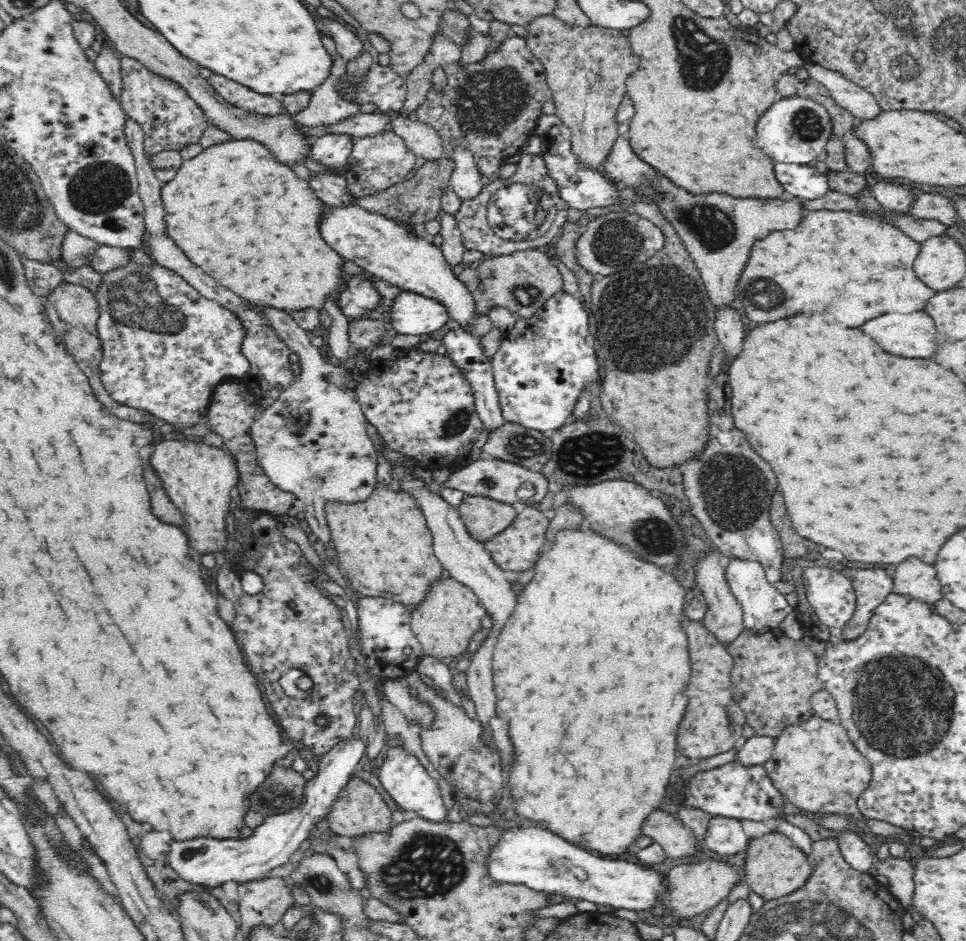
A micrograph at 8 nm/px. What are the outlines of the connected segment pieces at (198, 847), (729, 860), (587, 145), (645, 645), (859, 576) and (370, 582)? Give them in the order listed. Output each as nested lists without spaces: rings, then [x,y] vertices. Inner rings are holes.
[[[351,736],[349,740],[340,742],[323,753],[316,776],[307,782],[305,803],[296,810],[267,817],[264,823],[254,829],[251,837],[224,840],[197,838],[184,842],[176,842],[171,838],[166,840],[167,862],[180,878],[204,888],[218,888],[230,881],[240,886],[267,879],[268,874],[290,862],[290,856],[308,838],[308,830],[312,828],[312,824],[330,811],[332,803],[351,777],[366,748],[361,738],[352,739]]]
[[[744,851],[722,856],[722,858],[708,858],[697,864],[686,863],[680,865],[676,862],[667,865],[669,881],[673,886],[669,900],[669,910],[671,913],[679,915],[681,918],[694,917],[717,904],[730,894],[734,886],[742,880],[745,872]]]
[[[554,14],[534,18],[524,26],[526,36],[522,38],[526,47],[545,68],[555,115],[570,129],[571,149],[584,164],[598,168],[619,136],[619,106],[627,94],[629,76],[640,66],[629,37],[596,25],[586,28],[570,25]]]
[[[586,522],[578,527],[571,527],[568,529],[558,530],[558,533],[553,537],[552,541],[546,542],[538,552],[538,558],[531,567],[534,576],[528,584],[523,586],[520,590],[520,594],[516,596],[517,604],[515,605],[514,612],[509,616],[507,623],[498,635],[498,640],[494,649],[494,660],[492,660],[492,672],[494,672],[494,690],[496,690],[496,696],[498,696],[498,716],[506,716],[508,722],[510,722],[510,736],[514,740],[514,746],[516,746],[516,752],[518,752],[518,758],[516,758],[516,764],[507,776],[507,780],[513,784],[512,790],[516,797],[515,810],[518,815],[534,820],[545,820],[549,823],[548,829],[558,834],[566,834],[564,830],[568,830],[568,834],[604,834],[604,836],[563,836],[567,841],[571,843],[576,842],[580,844],[580,847],[590,849],[593,852],[598,852],[604,855],[620,855],[626,848],[630,846],[634,847],[634,840],[640,835],[640,824],[642,820],[652,812],[652,810],[658,811],[658,806],[662,804],[662,798],[666,796],[666,786],[668,786],[668,779],[674,764],[676,764],[676,758],[674,758],[674,750],[676,750],[676,728],[678,728],[678,722],[686,710],[686,702],[688,698],[680,698],[682,696],[682,690],[686,688],[688,684],[688,678],[690,678],[690,655],[689,655],[689,640],[688,635],[684,632],[684,626],[682,626],[682,616],[685,616],[686,603],[686,588],[678,582],[678,578],[672,571],[661,565],[654,564],[654,562],[648,562],[644,558],[640,558],[636,552],[632,552],[625,542],[618,542],[614,538],[606,537],[602,533],[594,530],[591,522]]]
[[[840,568],[840,572],[852,580],[857,597],[856,611],[845,630],[845,636],[852,638],[866,630],[878,606],[884,604],[886,598],[894,593],[894,586],[892,576],[882,568]]]
[[[378,478],[375,482],[374,490],[371,491],[371,494],[362,501],[359,502],[342,502],[338,500],[330,500],[324,504],[324,519],[327,523],[328,529],[331,533],[331,540],[334,543],[338,560],[340,560],[342,568],[348,572],[349,582],[351,583],[351,588],[356,588],[358,592],[362,592],[366,597],[373,598],[386,598],[392,600],[393,602],[398,602],[402,605],[418,605],[426,595],[426,590],[428,590],[428,584],[430,584],[430,580],[434,580],[434,578],[440,578],[443,570],[443,566],[440,564],[438,557],[435,555],[433,551],[433,537],[430,533],[430,529],[428,529],[426,517],[424,516],[424,512],[422,507],[420,507],[420,501],[416,497],[416,493],[412,491],[412,489],[406,489],[404,484],[401,484],[401,488],[396,488],[396,490],[392,490],[390,488],[390,481],[386,480],[386,478]]]

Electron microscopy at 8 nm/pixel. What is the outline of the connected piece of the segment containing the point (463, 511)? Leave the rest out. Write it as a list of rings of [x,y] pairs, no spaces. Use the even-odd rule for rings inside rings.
[[[468,497],[457,510],[471,537],[484,543],[514,523],[520,506],[487,497]]]

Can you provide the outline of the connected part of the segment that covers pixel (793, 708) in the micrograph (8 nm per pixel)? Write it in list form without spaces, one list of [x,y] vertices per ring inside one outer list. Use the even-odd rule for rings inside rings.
[[[781,628],[759,635],[746,629],[740,637],[726,647],[734,661],[730,676],[732,676],[735,697],[744,710],[746,716],[744,720],[755,730],[756,735],[765,734],[776,738],[787,726],[804,722],[814,715],[810,697],[814,692],[822,690],[823,684],[818,678],[817,657],[802,639],[795,641],[788,638]]]

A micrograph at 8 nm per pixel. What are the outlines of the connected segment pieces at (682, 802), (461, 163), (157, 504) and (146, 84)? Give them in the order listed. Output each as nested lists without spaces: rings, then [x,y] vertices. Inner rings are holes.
[[[739,760],[728,762],[722,766],[712,768],[711,770],[698,771],[684,782],[678,790],[672,792],[672,800],[670,804],[674,806],[674,816],[678,816],[679,810],[686,807],[690,809],[702,811],[711,817],[724,816],[728,818],[736,818],[738,820],[756,820],[756,822],[768,822],[772,824],[774,833],[782,834],[799,846],[805,853],[810,855],[810,837],[804,830],[794,826],[784,817],[784,795],[774,786],[773,780],[767,773],[767,770],[761,764],[742,764]]]
[[[456,149],[450,156],[452,159],[452,172],[450,172],[449,187],[462,198],[474,198],[486,180],[478,170],[472,153],[466,149]]]
[[[150,468],[146,470],[144,480],[146,480],[148,492],[150,492],[150,508],[152,508],[154,516],[160,522],[166,522],[166,524],[174,524],[174,526],[184,524],[182,514],[176,510],[176,506],[170,502],[170,498],[166,498],[166,492],[162,490],[162,484],[158,482],[158,478],[154,476],[154,472]]]
[[[122,55],[119,61],[118,99],[126,110],[127,118],[142,128],[145,150],[152,155],[160,151],[180,151],[185,146],[198,143],[210,121],[204,110],[190,98],[188,91],[175,80],[148,70],[137,58]]]

